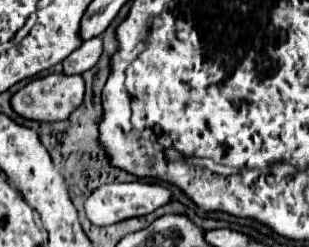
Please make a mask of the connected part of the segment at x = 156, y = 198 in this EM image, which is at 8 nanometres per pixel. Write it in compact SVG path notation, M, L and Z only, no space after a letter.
M133 181L133 183L109 183L95 189L89 199L85 201L87 219L95 225L113 225L123 219L131 217L143 217L147 213L153 213L161 205L167 205L173 199L173 193L157 183L145 183L145 181Z

